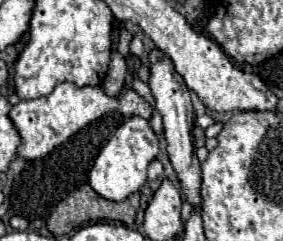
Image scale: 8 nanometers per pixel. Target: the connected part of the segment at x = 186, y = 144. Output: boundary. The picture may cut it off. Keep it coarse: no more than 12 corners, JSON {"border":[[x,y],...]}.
{"border":[[159,48],[149,86],[163,116],[169,162],[185,200],[201,206],[193,106],[185,80]]}

